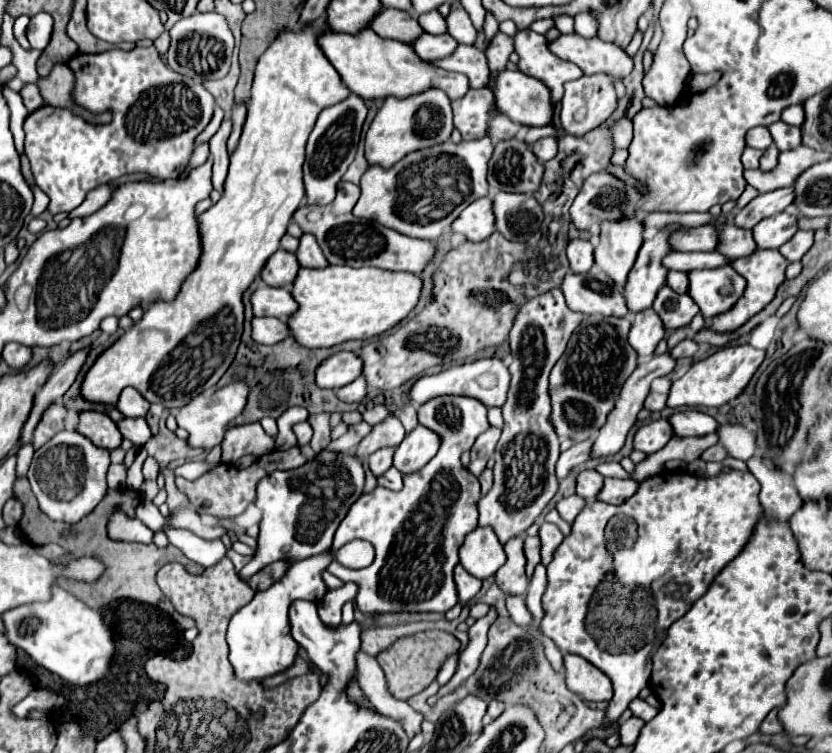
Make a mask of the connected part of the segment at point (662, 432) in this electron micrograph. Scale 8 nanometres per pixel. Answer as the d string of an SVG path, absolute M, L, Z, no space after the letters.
M655 420L655 422L649 422L649 424L643 424L635 436L633 436L633 450L639 450L639 452L645 452L645 454L651 454L651 452L657 452L661 450L671 438L673 438L673 428L669 426L667 420Z

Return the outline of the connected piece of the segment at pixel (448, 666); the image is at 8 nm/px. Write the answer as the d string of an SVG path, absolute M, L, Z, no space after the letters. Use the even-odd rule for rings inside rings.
M451 654L451 656L447 658L447 662L441 666L441 670L439 670L439 674L437 674L437 682L447 684L449 678L453 676L453 670L455 670L455 668L457 668L457 654Z

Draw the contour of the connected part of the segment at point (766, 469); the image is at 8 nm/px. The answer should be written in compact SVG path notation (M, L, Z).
M757 456L747 460L747 466L761 484L759 500L763 514L775 522L789 522L789 518L803 506L803 498L797 494L793 484L793 476L783 470L773 470Z

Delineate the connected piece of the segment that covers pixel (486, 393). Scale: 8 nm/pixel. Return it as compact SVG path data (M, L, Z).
M481 358L481 360L475 360L475 362L461 364L461 366L451 366L451 368L435 374L435 376L421 376L411 386L409 398L411 398L413 406L421 406L429 398L435 398L435 396L441 396L441 394L463 394L463 396L477 398L487 408L491 408L491 406L503 406L505 404L509 382L511 382L509 368L499 358Z

